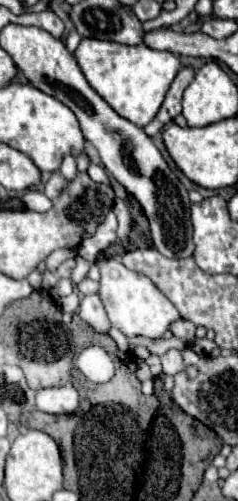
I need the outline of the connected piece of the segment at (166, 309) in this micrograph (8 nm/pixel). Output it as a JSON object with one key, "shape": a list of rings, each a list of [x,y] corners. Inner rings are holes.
{"shape":[[[108,258],[100,264],[102,280],[100,280],[100,300],[112,320],[112,326],[118,328],[126,336],[146,336],[160,338],[170,330],[170,324],[180,320],[176,306],[152,284],[152,280],[140,272],[128,270],[120,260]]]}

